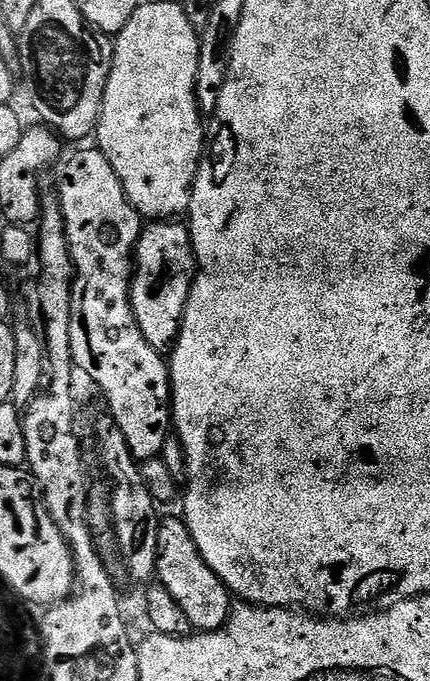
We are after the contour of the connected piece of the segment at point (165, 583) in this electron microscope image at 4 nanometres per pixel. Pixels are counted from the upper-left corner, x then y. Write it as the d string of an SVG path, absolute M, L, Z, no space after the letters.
M164 518L160 521L156 576L162 587L165 587L174 601L178 602L183 613L190 618L197 633L217 632L232 613L234 597L228 591L228 585L221 582L214 570L210 570L183 519Z

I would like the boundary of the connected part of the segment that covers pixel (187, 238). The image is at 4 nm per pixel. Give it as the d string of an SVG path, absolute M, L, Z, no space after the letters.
M152 222L140 233L134 253L132 313L146 342L161 354L171 353L184 321L186 302L198 271L192 233L180 222Z

